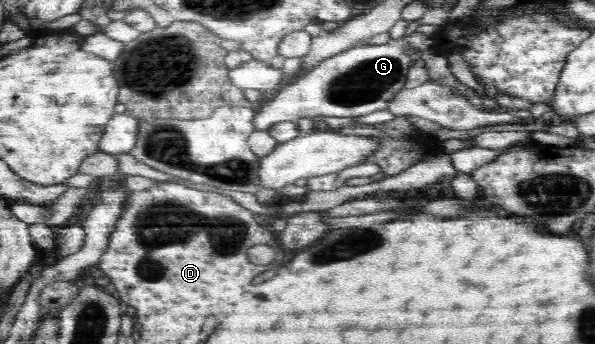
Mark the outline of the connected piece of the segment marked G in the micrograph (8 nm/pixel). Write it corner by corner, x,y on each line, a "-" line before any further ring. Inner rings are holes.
415,31
409,36
391,39
383,45
361,43
324,59
294,83
276,90
273,100
261,104
253,116
253,126
255,130
266,131
281,121
297,122
301,117
358,118
379,109
387,109
397,92
404,88
407,72
412,66
406,50
415,48
424,52
431,45
431,35

